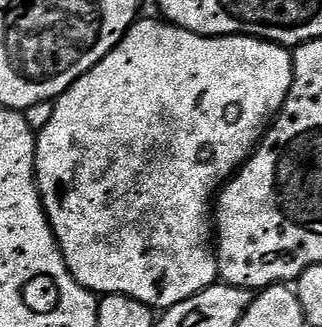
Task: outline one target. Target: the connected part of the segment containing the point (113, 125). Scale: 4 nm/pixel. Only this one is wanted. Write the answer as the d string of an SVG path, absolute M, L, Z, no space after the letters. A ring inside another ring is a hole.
M137 19L128 32L82 78L56 97L53 113L36 138L36 188L44 202L48 225L60 243L60 252L72 277L97 294L129 296L153 310L173 308L178 302L209 288L218 280L218 256L214 251L214 201L222 185L256 151L265 132L282 110L292 85L292 52L283 44L271 44L257 36L199 36L185 28L156 20Z

